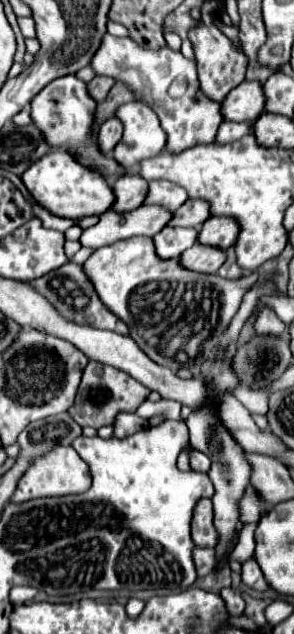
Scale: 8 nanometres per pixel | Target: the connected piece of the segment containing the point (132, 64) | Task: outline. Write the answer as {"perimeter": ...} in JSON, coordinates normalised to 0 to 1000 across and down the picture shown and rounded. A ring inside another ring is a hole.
{"perimeter":[[[361,54],[306,104],[333,120],[374,120],[395,129],[429,132],[456,145],[456,155],[469,161],[497,161],[531,177],[571,215],[565,240],[612,243],[667,227],[721,227],[735,221],[741,199],[762,192],[755,164],[714,158],[680,142],[667,95],[633,95],[619,82],[592,82],[571,73],[537,79],[497,79],[442,57],[395,60]]]}

